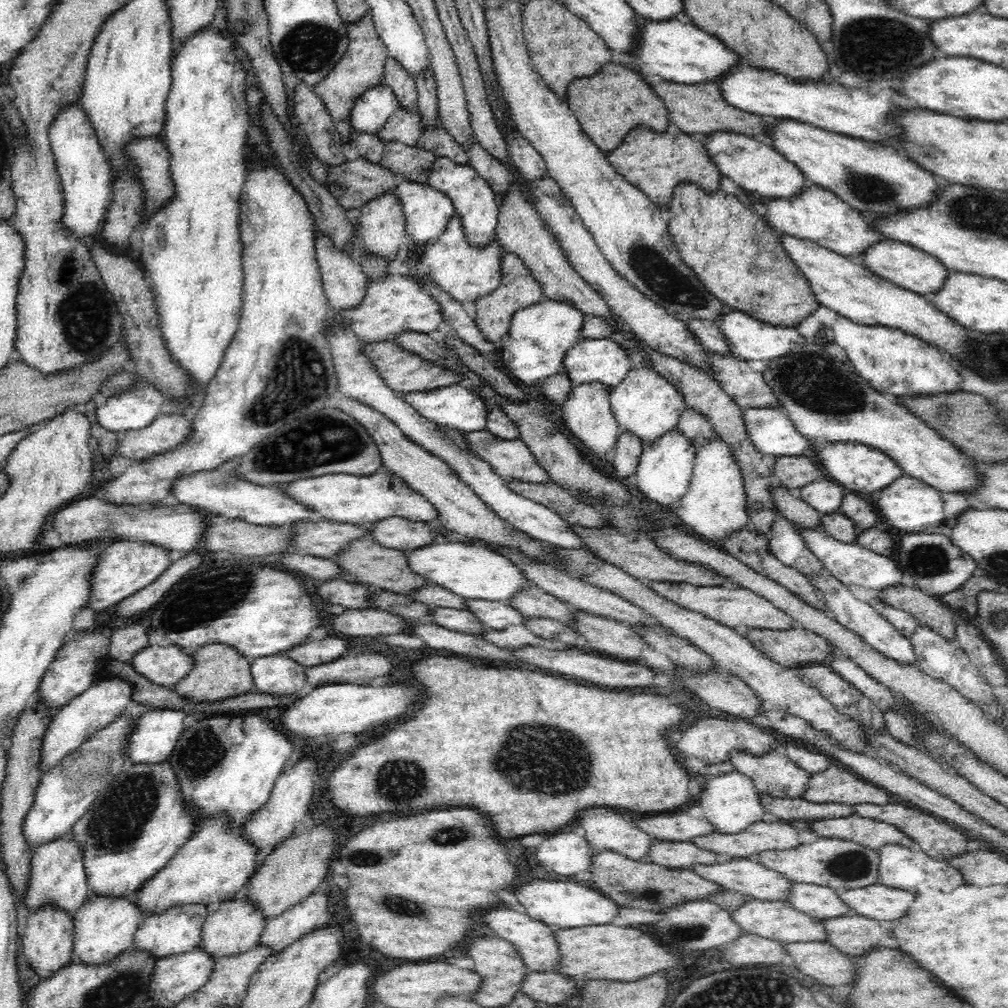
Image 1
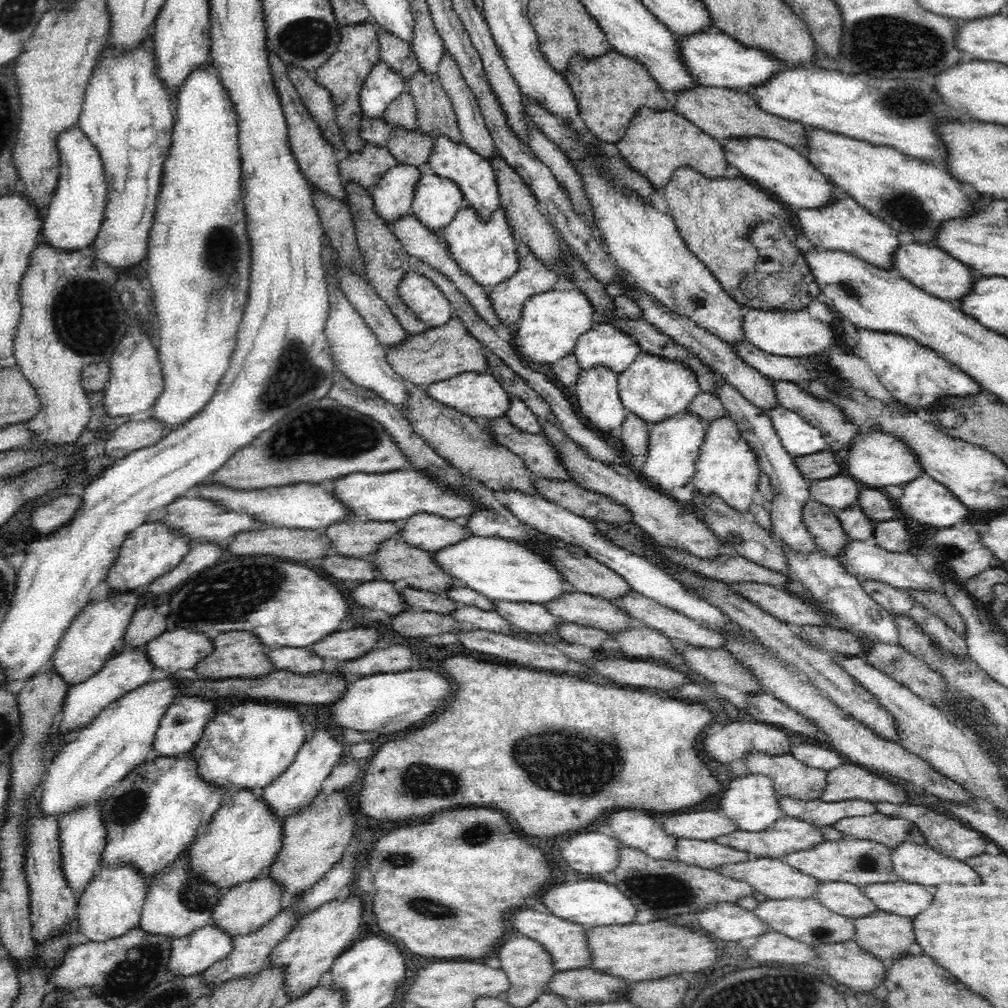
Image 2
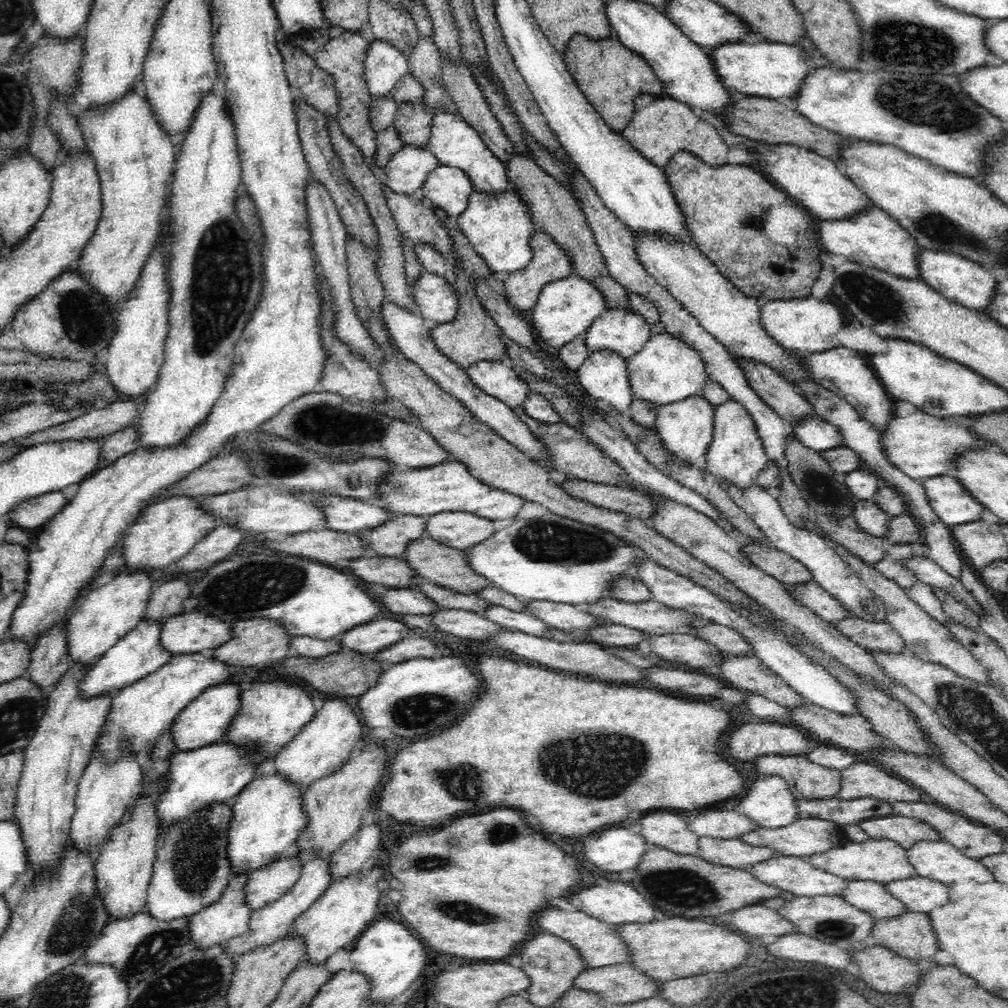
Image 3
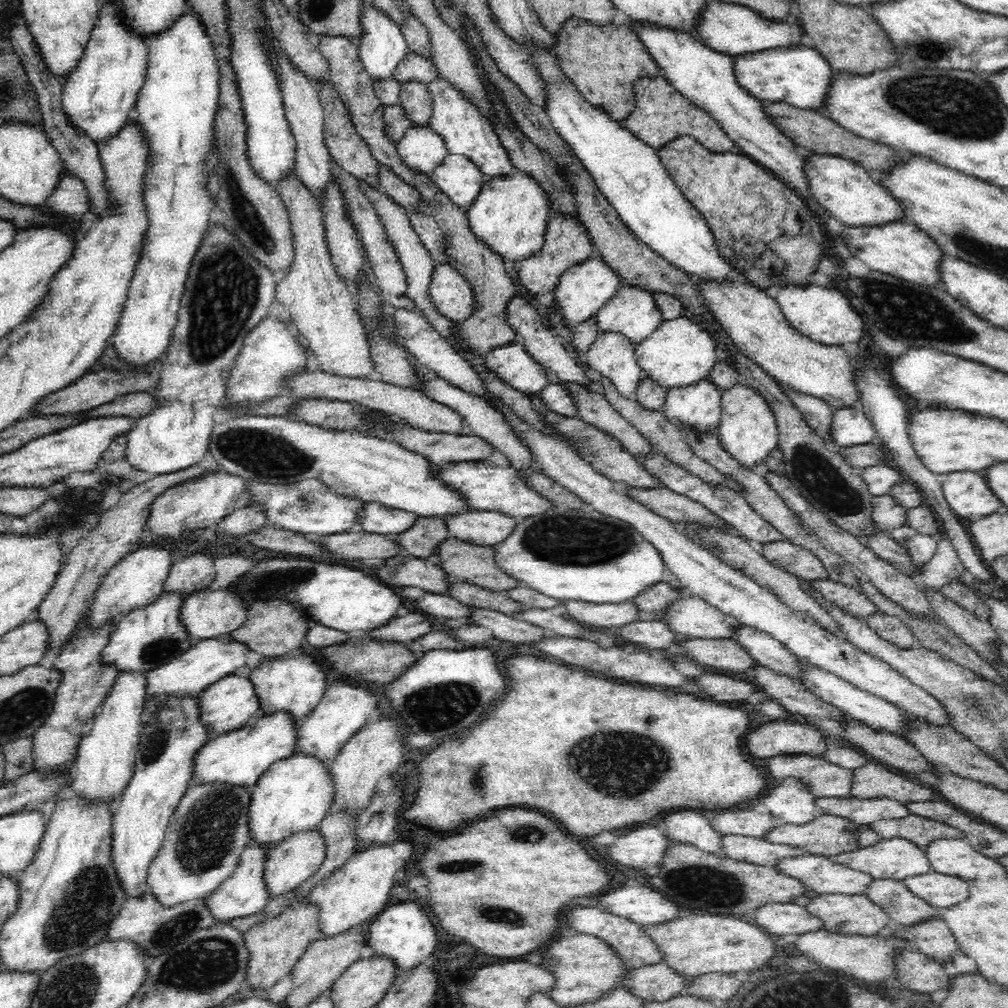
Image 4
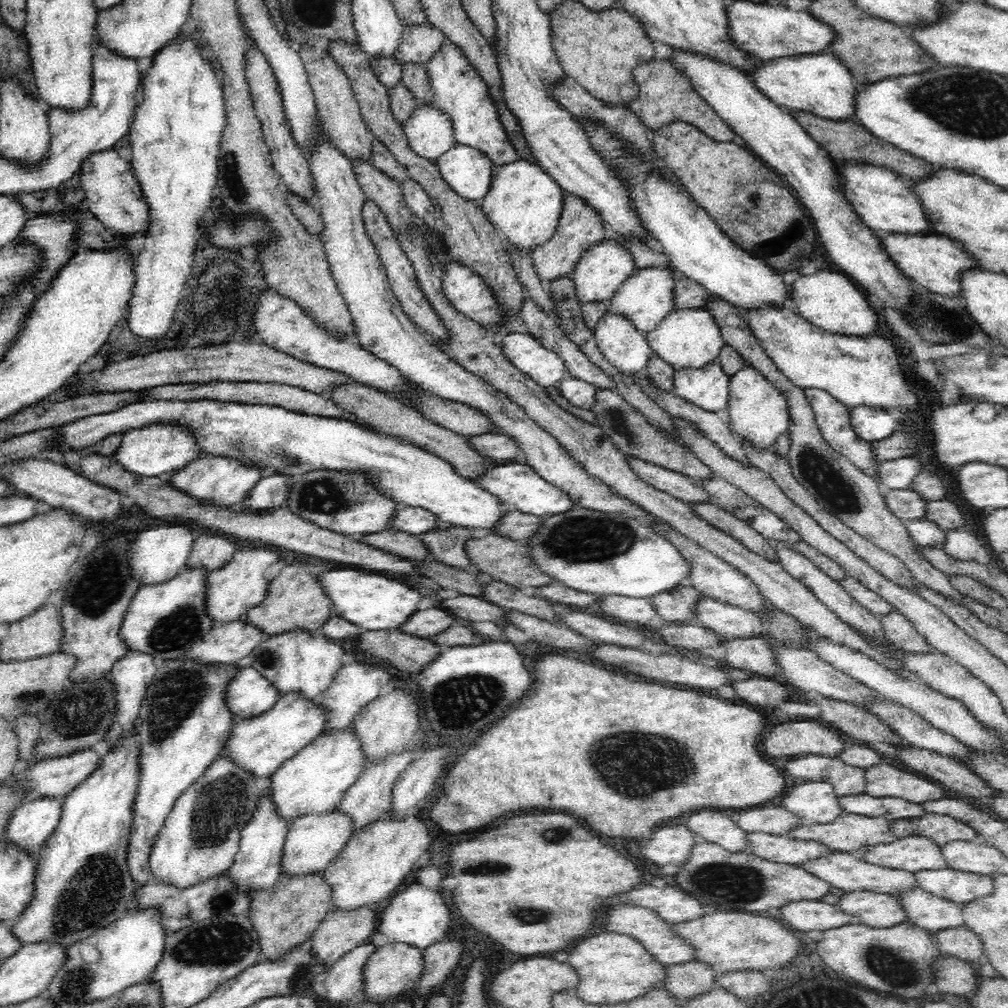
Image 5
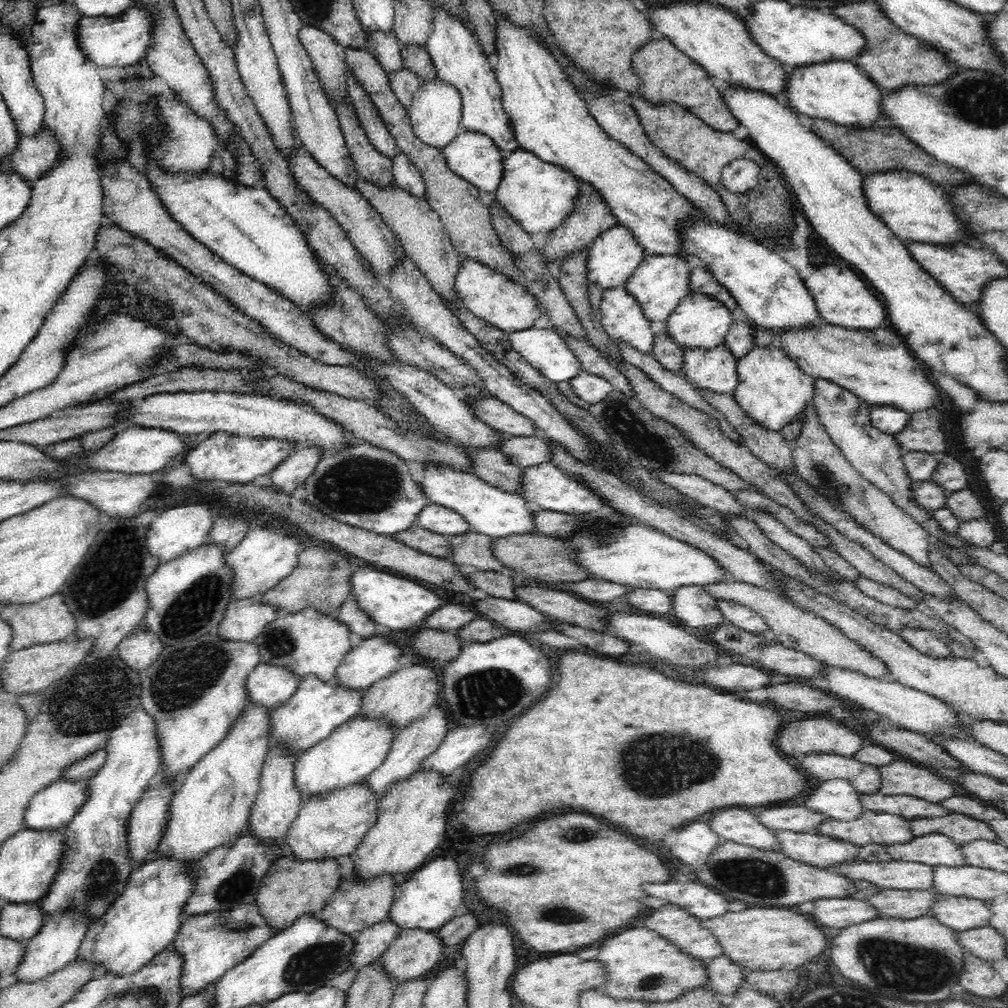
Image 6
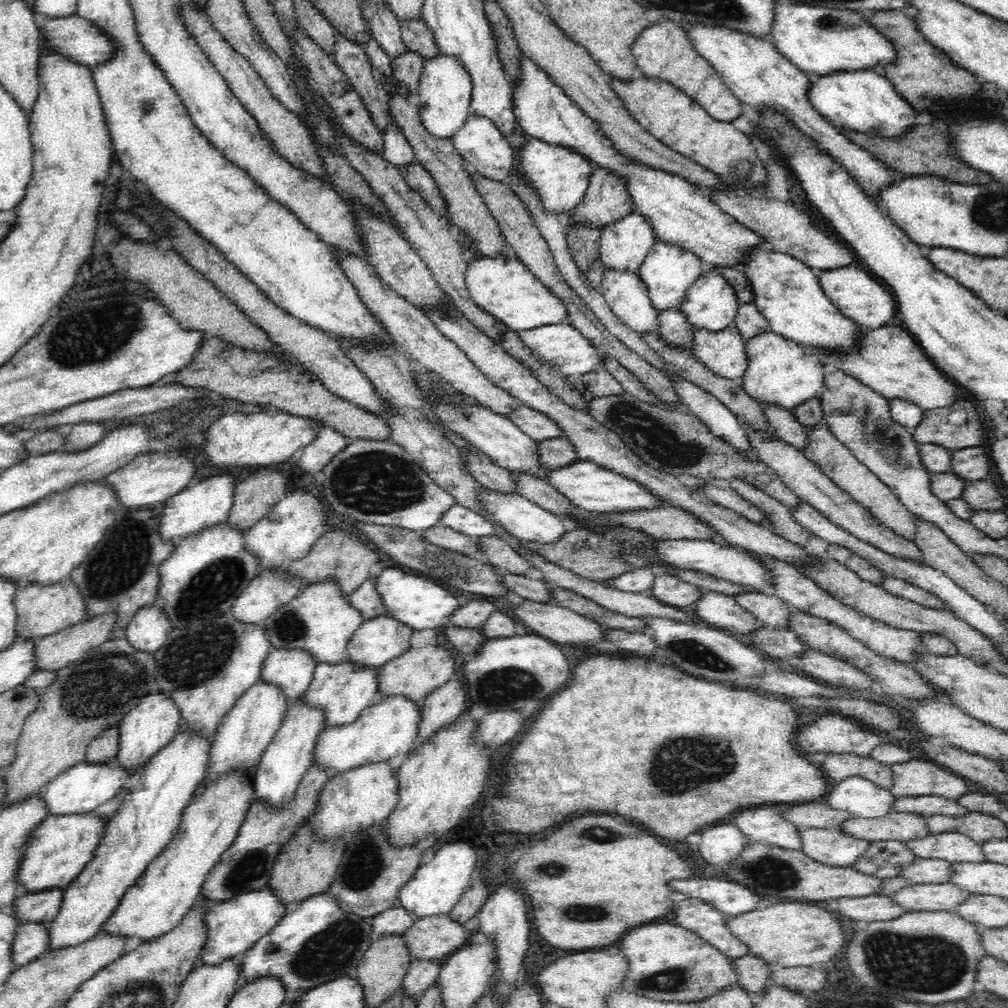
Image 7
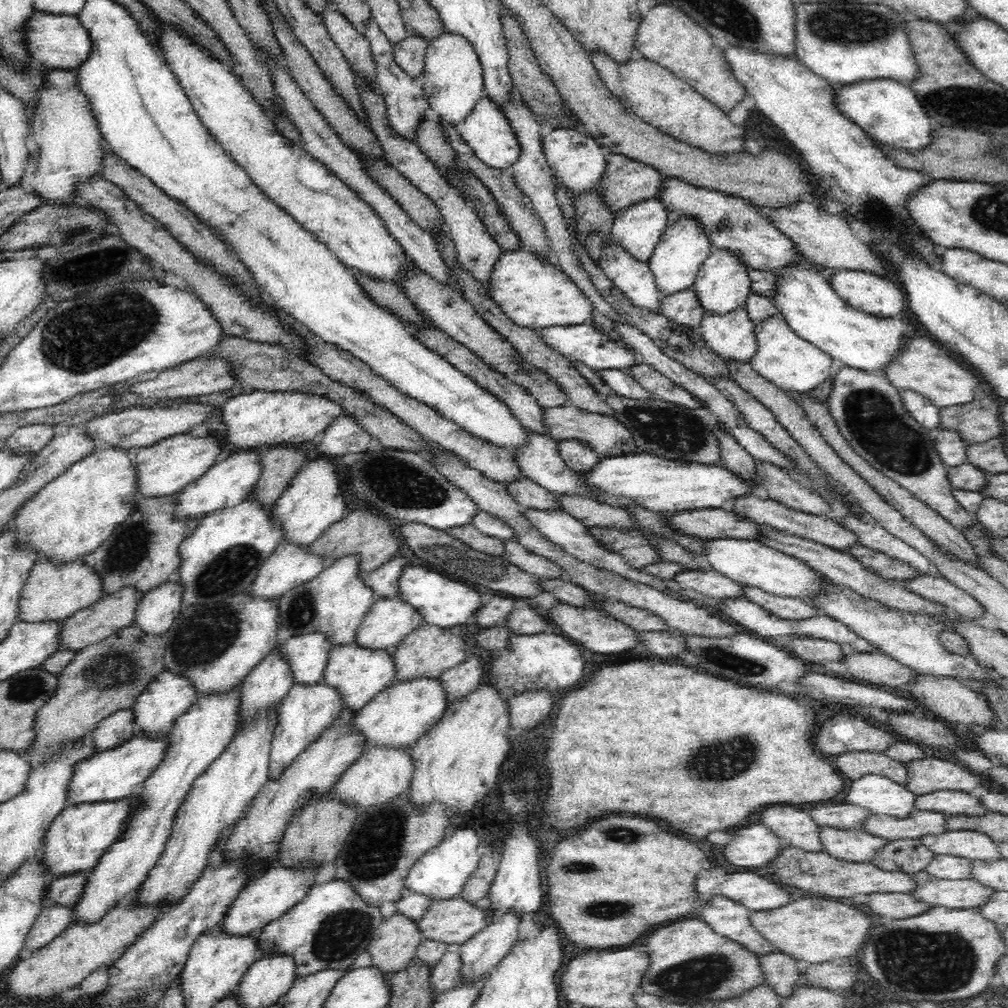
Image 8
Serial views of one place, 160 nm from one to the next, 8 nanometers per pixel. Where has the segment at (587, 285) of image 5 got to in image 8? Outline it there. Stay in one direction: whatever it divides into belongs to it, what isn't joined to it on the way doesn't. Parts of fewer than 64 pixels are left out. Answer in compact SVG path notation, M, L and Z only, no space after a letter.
M658 198L640 201L617 212L610 230L611 238L621 242L638 261L648 262L661 243L669 224L668 215L670 212L665 202L658 201Z

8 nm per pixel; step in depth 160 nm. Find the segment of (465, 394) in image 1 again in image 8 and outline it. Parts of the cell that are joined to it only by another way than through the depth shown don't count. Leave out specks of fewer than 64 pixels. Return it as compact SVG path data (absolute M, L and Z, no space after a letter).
M590 323L578 324L575 326L550 326L542 329L542 339L550 348L556 349L562 356L570 360L579 360L594 369L623 369L642 362L640 356L632 349L622 347L616 341L610 341L604 333L600 333Z

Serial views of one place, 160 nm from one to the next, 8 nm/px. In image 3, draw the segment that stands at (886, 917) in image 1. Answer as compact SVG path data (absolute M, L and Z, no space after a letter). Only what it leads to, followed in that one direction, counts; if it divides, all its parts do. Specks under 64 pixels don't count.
M924 876L893 880L885 883L885 889L888 894L907 906L910 912L929 913L948 904L950 900L949 884L945 881L930 880Z

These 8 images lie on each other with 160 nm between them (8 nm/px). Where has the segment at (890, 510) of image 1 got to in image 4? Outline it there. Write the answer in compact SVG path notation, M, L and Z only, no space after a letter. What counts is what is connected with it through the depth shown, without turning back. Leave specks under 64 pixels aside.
M950 472L942 477L941 487L949 507L960 518L985 517L1003 505L982 472Z

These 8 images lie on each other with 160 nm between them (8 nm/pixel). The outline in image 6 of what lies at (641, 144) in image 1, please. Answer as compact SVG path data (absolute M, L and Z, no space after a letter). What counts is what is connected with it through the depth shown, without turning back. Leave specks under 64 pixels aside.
M669 37L651 39L640 45L632 54L631 65L639 78L638 93L652 103L676 101L694 113L694 116L701 117L710 128L720 129L722 132L734 132L738 128L737 117L730 112L724 96L710 82L710 74L678 49Z

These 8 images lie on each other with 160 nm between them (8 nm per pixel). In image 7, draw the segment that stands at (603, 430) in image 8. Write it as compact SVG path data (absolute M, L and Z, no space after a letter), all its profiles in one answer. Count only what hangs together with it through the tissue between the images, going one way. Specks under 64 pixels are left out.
M524 405L515 406L508 414L508 420L512 420L522 432L528 433L536 441L543 441L560 437L561 430L549 416L528 408Z

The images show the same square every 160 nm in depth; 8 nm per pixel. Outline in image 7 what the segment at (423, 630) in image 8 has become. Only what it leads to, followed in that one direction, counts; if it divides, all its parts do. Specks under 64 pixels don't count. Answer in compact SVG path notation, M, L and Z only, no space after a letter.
M426 646L426 648L408 648L406 652L400 653L383 664L380 669L381 687L379 698L388 698L395 694L403 694L410 700L421 702L424 698L434 693L439 687L449 682L456 670L454 654L446 650L444 646Z

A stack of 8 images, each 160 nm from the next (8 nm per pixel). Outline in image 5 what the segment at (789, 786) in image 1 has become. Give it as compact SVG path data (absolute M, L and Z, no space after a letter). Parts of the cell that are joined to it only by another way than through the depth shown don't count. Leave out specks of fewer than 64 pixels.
M817 754L785 758L782 758L782 768L798 781L829 782L841 797L865 791L865 768L848 765L838 757Z

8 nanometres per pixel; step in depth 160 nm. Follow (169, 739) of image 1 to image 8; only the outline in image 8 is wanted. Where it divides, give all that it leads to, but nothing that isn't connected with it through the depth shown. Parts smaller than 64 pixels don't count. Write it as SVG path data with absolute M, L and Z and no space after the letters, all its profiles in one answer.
M318 629L280 642L280 649L293 668L294 683L302 685L322 682L332 648L332 639Z

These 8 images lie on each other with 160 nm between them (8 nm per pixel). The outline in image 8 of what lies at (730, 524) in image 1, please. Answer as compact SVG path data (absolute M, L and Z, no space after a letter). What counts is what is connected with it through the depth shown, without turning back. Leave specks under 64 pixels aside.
M778 312L761 320L754 328L758 340L758 348L750 363L753 370L762 378L775 384L780 390L790 392L809 392L818 384L828 380L832 358L816 345L798 337L790 325L786 323L784 313Z

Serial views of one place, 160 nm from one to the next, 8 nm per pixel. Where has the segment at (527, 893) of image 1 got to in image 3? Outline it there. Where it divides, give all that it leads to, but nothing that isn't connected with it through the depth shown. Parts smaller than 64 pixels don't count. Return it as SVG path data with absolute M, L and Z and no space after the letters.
M610 882L608 886L587 886L582 888L582 892L570 895L567 901L577 910L590 912L590 916L616 926L652 922L654 912L658 910L648 904L650 901L640 892L620 882Z

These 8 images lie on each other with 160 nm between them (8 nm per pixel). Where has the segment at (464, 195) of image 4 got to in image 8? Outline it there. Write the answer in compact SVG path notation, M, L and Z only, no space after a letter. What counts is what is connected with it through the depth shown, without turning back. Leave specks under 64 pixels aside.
M483 96L475 105L474 110L455 126L462 140L474 151L474 154L490 168L504 170L511 167L521 155L521 144L518 142L516 131L509 123L504 109L492 100L492 97Z

